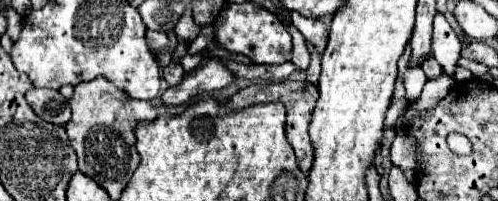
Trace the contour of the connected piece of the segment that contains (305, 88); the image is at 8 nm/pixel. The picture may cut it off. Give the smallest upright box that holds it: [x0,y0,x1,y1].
[228,79,318,173]

